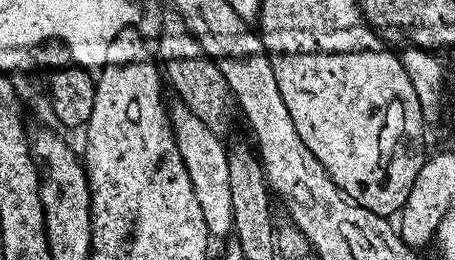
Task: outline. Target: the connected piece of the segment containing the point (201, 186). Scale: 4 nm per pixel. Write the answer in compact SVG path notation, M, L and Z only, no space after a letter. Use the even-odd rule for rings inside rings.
M179 101L173 102L170 107L170 118L172 121L172 129L176 133L176 144L178 145L178 153L182 153L182 159L186 165L186 171L190 173L190 185L194 185L194 197L198 197L198 205L202 205L202 217L208 226L209 236L233 234L232 222L234 221L234 209L230 199L230 165L228 164L228 147L225 140L221 136L216 135L209 127L202 125L202 121L198 121L198 117L194 117L194 113L190 113L190 109L185 103Z

